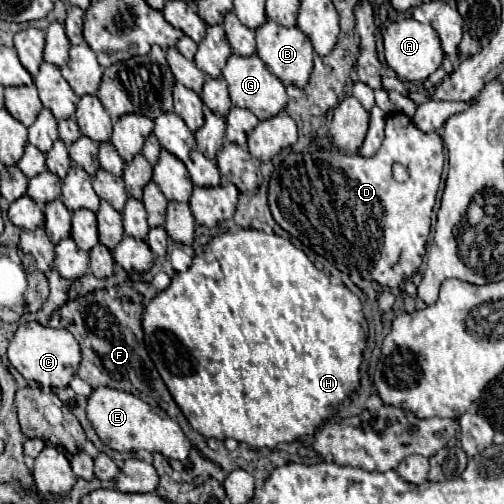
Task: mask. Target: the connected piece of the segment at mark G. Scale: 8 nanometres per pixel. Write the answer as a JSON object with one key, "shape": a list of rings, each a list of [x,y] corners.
{"shape":[[[232,55],[224,67],[224,79],[228,83],[232,103],[236,107],[252,111],[260,121],[278,115],[280,111],[284,111],[284,107],[288,103],[288,95],[286,95],[282,81],[268,71],[268,67],[260,61],[258,55],[250,55],[250,57]]]}

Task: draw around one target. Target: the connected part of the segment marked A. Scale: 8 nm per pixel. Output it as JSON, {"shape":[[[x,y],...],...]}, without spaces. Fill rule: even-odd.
{"shape":[[[412,17],[394,21],[386,27],[384,55],[386,55],[386,63],[396,71],[396,75],[406,81],[426,81],[428,75],[432,75],[442,65],[442,57],[444,57],[438,33],[430,25],[418,23]]]}

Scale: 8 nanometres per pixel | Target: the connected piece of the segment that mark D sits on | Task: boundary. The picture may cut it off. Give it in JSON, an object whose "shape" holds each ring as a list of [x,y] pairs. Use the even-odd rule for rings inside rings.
{"shape":[[[390,113],[386,117],[386,137],[382,147],[370,159],[360,155],[342,155],[338,151],[316,151],[312,153],[312,165],[280,163],[270,179],[270,211],[284,231],[328,259],[340,271],[356,267],[362,275],[374,279],[380,285],[398,287],[402,281],[410,279],[422,263],[430,235],[430,213],[436,203],[436,193],[442,179],[442,163],[442,139],[436,131],[424,133],[412,123],[408,115]],[[394,161],[408,167],[408,181],[396,183],[390,169]]]}

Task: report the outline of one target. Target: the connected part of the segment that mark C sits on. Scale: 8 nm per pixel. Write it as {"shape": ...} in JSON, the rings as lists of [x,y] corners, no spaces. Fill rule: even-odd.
{"shape":[[[36,321],[20,325],[8,345],[8,359],[24,379],[36,381],[40,387],[68,387],[76,375],[82,355],[74,335],[66,329],[44,327]]]}

